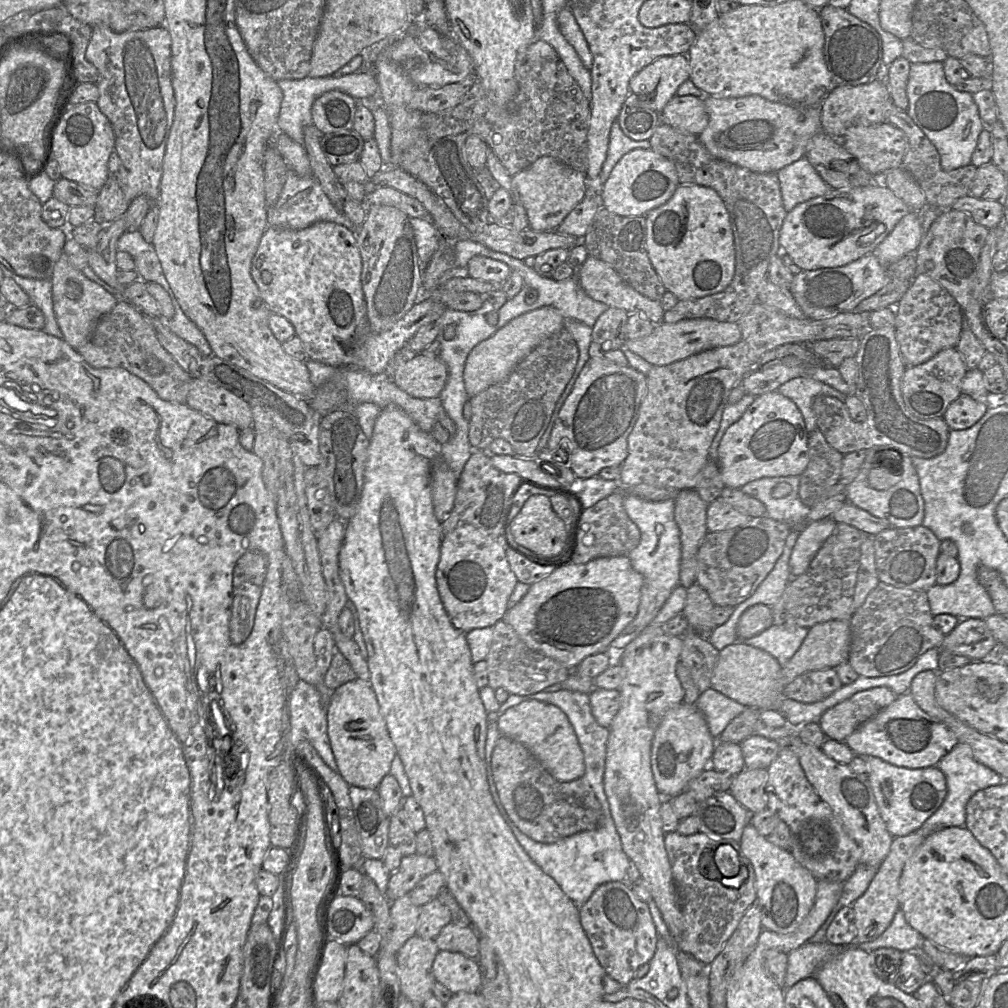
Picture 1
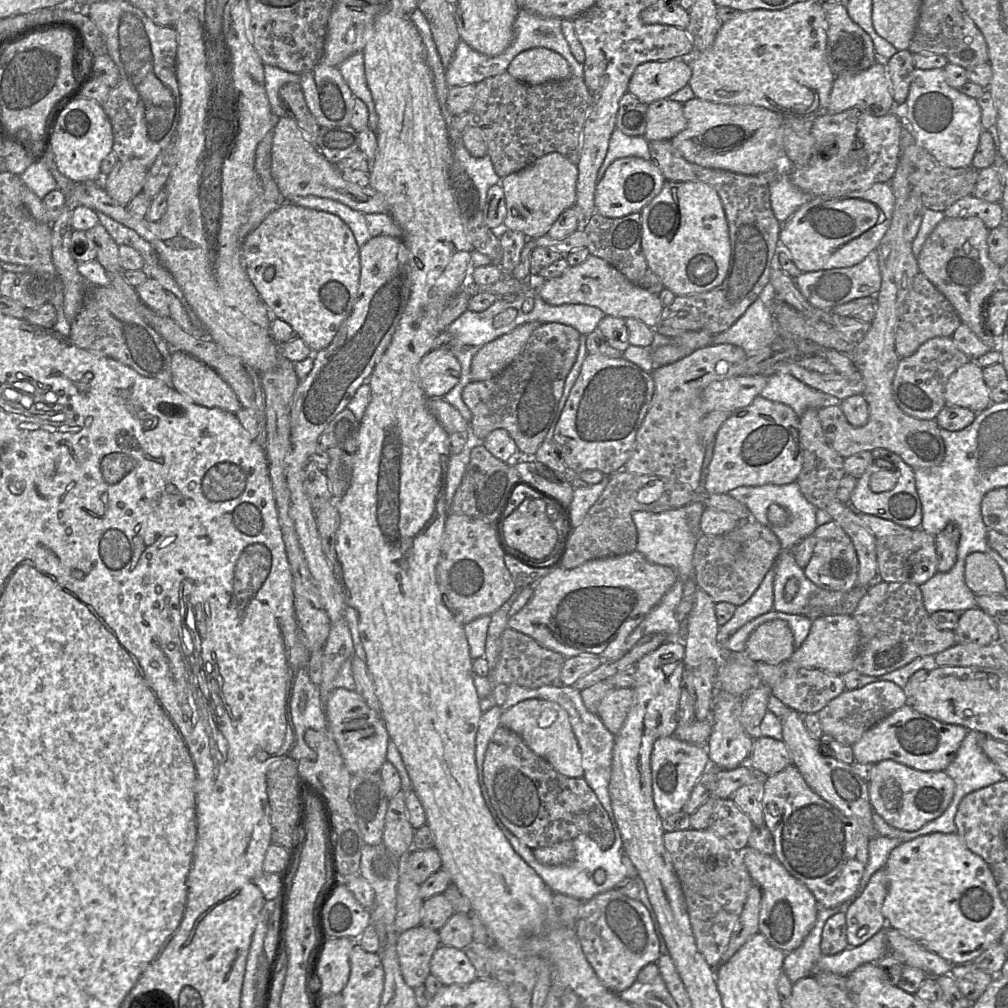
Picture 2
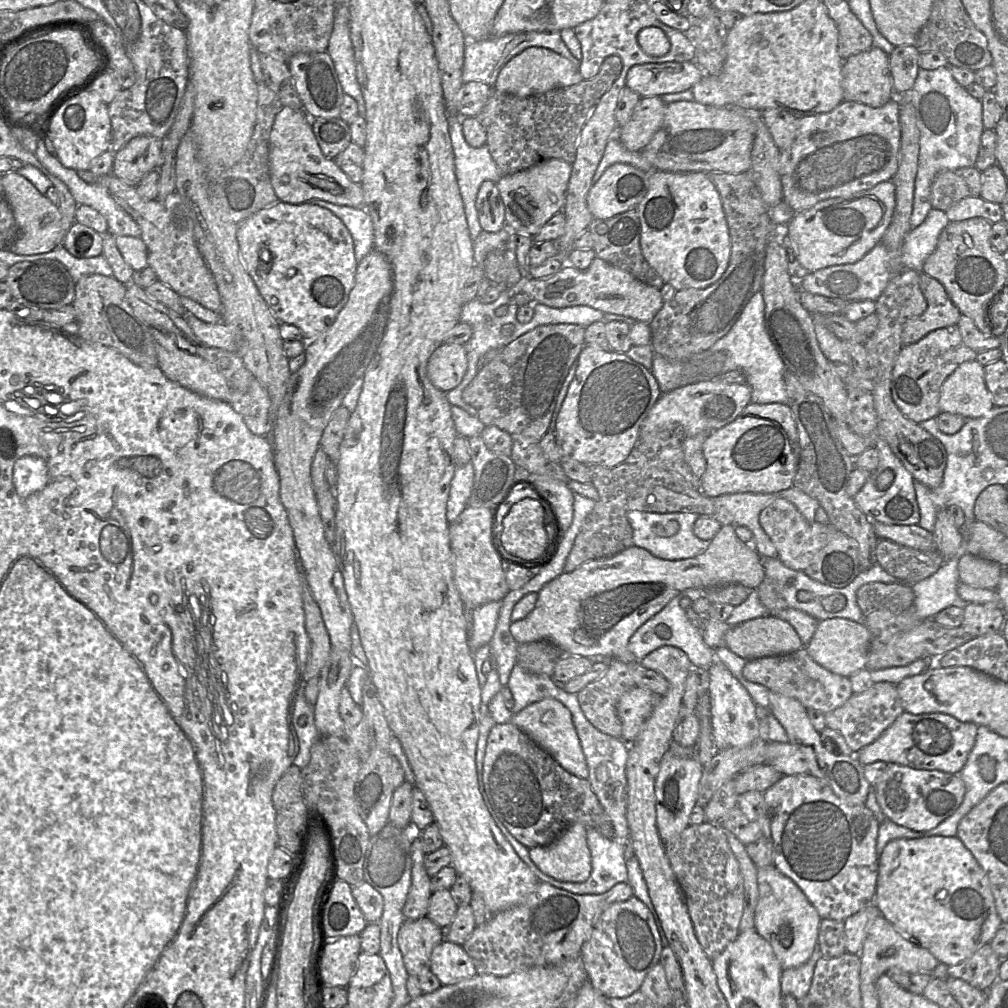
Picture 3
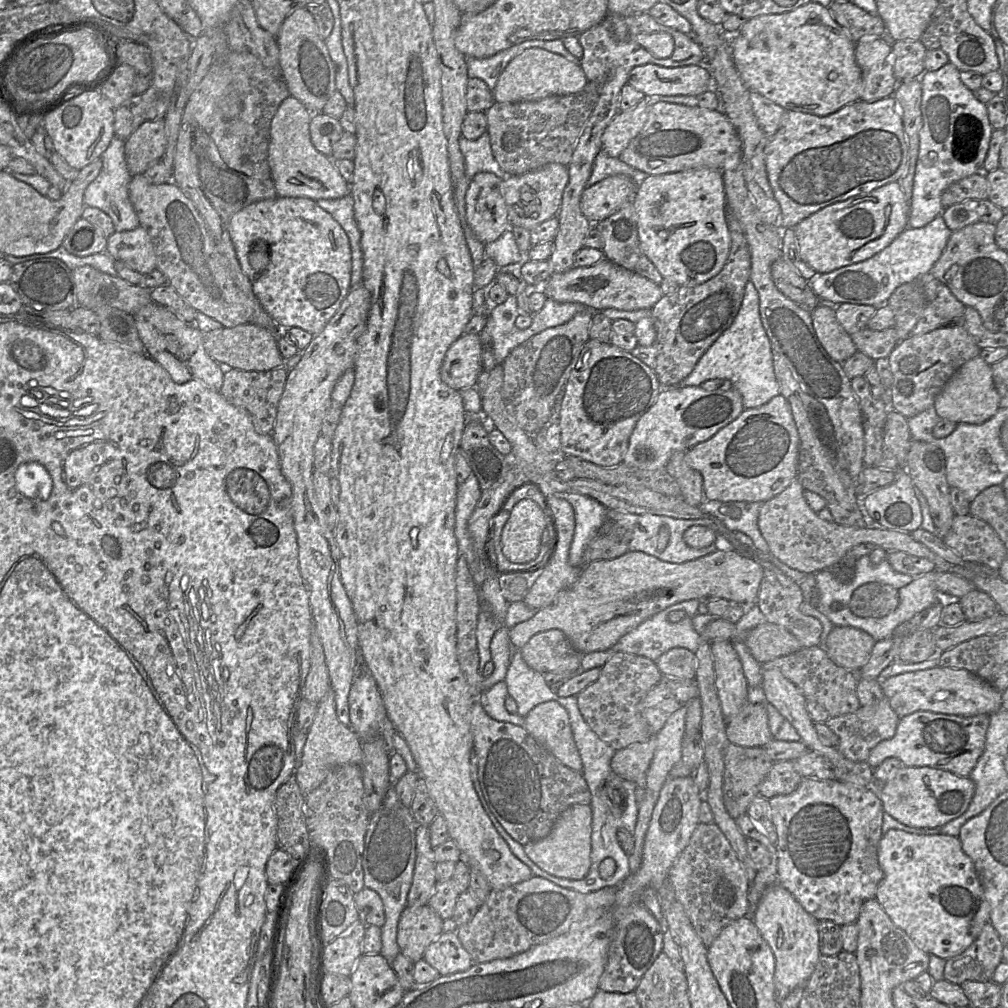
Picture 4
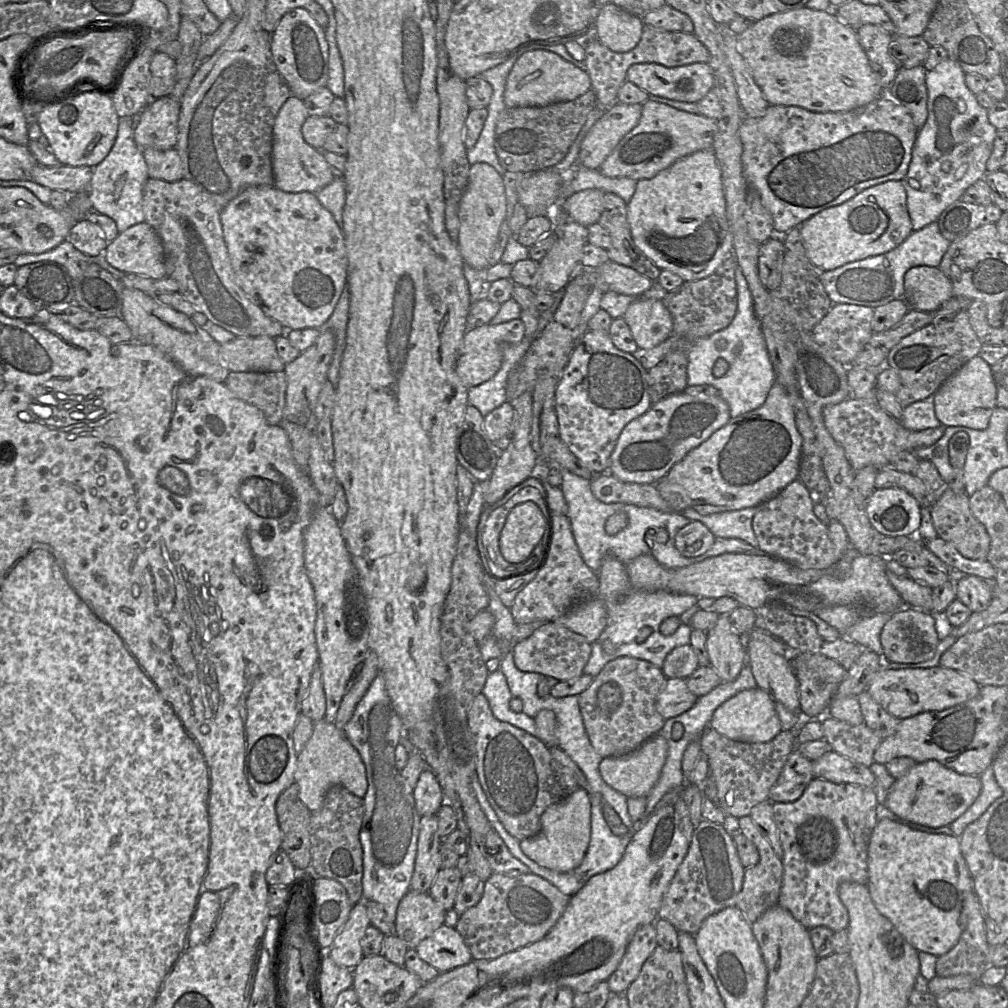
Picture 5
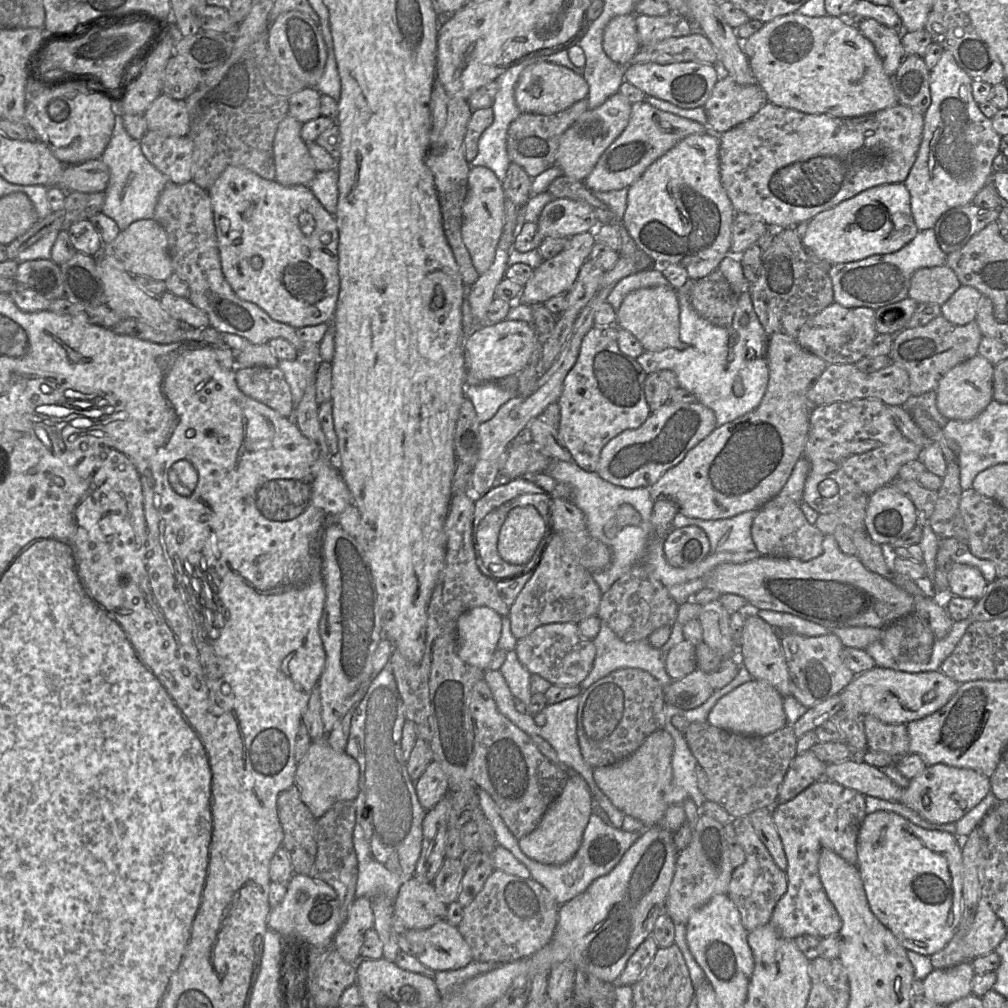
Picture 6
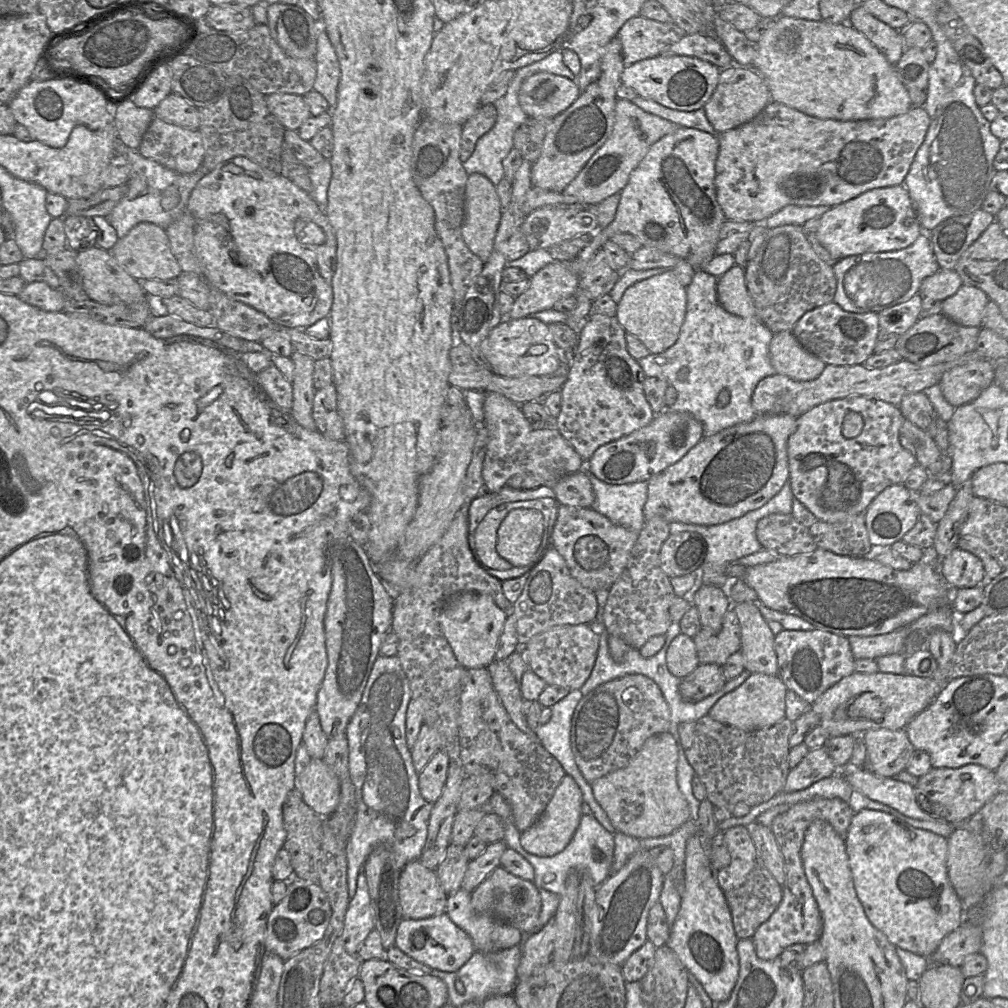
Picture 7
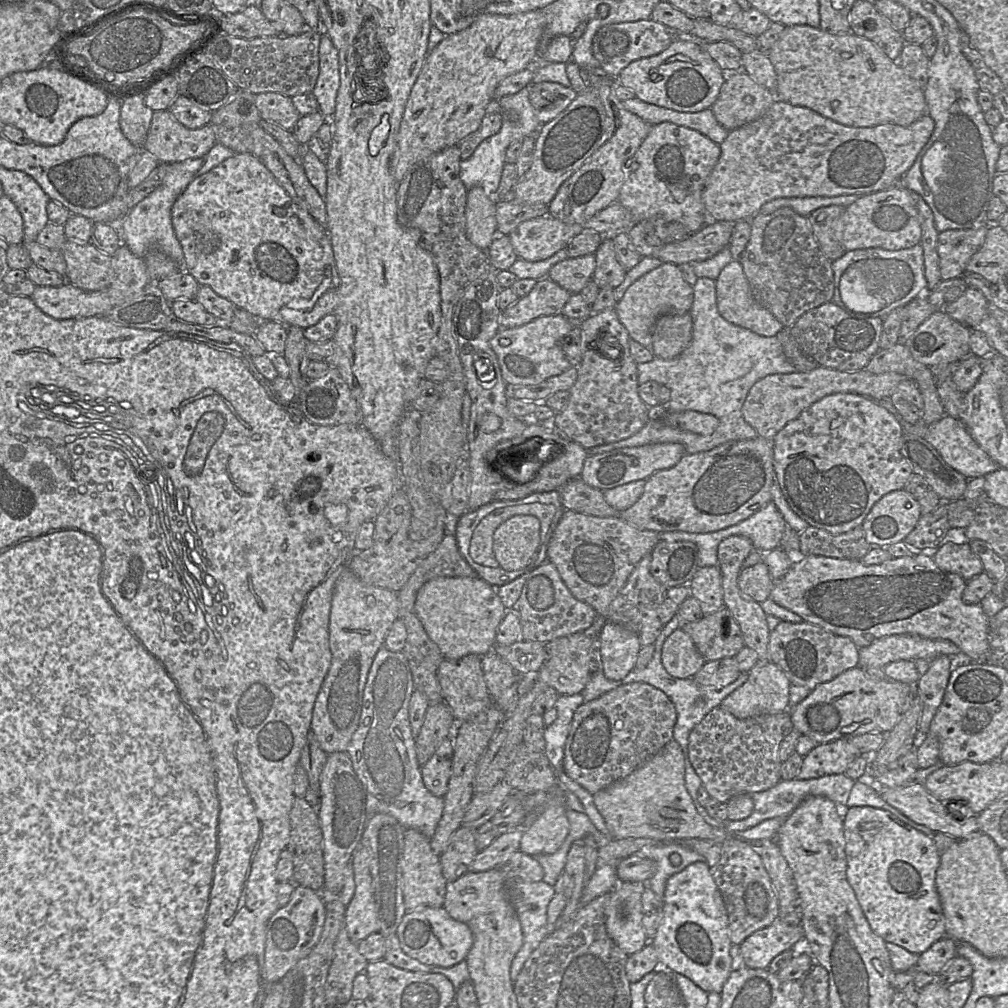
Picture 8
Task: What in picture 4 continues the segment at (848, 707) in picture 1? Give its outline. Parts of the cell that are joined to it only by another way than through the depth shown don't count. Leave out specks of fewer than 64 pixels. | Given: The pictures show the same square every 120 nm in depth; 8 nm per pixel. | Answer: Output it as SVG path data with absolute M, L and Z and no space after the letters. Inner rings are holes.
M883 697L877 703L860 706L855 712L837 717L829 717L826 725L838 737L838 751L853 762L866 762L870 751L881 741L891 738L897 729L900 717Z

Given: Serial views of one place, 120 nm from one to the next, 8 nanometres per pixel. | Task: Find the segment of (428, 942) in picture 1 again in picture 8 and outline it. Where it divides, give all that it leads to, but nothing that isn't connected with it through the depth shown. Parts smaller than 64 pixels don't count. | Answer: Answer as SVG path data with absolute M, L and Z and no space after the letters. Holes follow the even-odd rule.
M405 829L402 858L402 891L407 911L426 907L443 907L447 881L440 863L440 856L431 848L430 840L415 829Z

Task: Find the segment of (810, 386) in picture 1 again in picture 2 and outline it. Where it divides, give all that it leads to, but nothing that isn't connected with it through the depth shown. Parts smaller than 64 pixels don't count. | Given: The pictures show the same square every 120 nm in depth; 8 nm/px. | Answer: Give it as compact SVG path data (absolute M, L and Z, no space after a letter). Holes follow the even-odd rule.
M789 374L768 376L760 396L790 406L798 416L801 416L808 408L820 410L841 402L829 394L804 384Z

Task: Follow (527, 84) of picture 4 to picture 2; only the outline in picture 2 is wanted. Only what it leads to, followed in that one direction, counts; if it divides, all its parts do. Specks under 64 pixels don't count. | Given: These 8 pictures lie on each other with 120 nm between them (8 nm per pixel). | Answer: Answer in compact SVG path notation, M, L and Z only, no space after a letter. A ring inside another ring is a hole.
M543 47L519 53L506 72L529 85L540 85L572 76L568 62L557 52Z

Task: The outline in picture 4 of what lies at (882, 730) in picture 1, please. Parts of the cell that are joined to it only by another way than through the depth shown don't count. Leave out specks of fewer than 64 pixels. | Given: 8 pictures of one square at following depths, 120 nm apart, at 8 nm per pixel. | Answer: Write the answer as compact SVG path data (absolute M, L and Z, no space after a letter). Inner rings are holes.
M916 711L902 716L895 734L878 743L866 762L876 768L887 758L898 758L904 766L934 767L967 777L984 750L989 718L990 714L959 716L931 711Z

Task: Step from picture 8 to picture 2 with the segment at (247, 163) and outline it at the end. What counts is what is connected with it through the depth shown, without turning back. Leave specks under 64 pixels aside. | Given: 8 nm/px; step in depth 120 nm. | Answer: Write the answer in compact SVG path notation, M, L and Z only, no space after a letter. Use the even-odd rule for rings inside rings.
M286 202L245 237L242 258L249 279L272 317L288 323L313 353L326 348L349 316L359 286L360 247L348 225L335 214Z

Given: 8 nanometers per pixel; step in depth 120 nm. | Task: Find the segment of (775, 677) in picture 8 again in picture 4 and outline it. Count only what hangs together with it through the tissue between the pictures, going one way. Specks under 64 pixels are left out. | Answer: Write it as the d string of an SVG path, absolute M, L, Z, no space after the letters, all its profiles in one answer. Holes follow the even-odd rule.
M747 703L726 721L728 743L741 747L764 747L774 740L768 724L766 704Z

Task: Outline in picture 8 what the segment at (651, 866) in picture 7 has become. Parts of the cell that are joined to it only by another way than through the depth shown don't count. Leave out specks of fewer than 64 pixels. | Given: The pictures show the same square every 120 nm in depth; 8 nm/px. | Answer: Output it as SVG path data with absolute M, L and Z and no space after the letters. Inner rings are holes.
M618 882L610 892L606 908L606 930L614 943L627 955L640 951L647 944L642 924L643 882Z

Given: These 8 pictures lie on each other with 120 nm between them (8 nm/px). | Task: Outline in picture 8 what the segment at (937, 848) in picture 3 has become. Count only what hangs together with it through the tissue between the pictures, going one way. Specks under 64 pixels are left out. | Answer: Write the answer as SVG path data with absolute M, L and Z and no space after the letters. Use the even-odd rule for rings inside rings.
M871 806L845 807L842 819L847 861L846 878L871 930L885 943L898 945L917 955L946 937L945 920L935 887L941 853L931 835L904 823L888 811Z

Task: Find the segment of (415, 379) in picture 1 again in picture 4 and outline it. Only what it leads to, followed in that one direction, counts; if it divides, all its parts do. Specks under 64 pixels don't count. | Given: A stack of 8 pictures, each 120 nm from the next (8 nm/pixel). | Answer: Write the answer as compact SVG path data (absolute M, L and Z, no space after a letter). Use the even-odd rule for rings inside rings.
M463 334L447 349L440 367L441 380L454 390L476 387L482 372L483 346L479 334Z

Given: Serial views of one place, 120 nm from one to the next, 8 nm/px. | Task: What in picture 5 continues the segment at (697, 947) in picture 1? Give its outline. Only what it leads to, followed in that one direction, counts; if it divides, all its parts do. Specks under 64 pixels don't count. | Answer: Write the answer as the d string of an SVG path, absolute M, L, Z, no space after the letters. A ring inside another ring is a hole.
M727 816L724 825L702 819L694 829L687 854L671 880L658 912L658 917L669 921L678 932L695 935L709 916L735 906L745 868L731 836L733 827L737 828L737 819Z

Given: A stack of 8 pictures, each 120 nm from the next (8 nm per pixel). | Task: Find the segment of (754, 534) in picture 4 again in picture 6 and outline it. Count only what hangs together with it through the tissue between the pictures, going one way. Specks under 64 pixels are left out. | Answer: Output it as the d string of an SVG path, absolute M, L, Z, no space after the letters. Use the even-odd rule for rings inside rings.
M749 510L717 520L689 518L677 512L672 521L672 529L691 525L701 528L709 540L710 553L754 551L756 547L751 536L751 526L757 511Z

